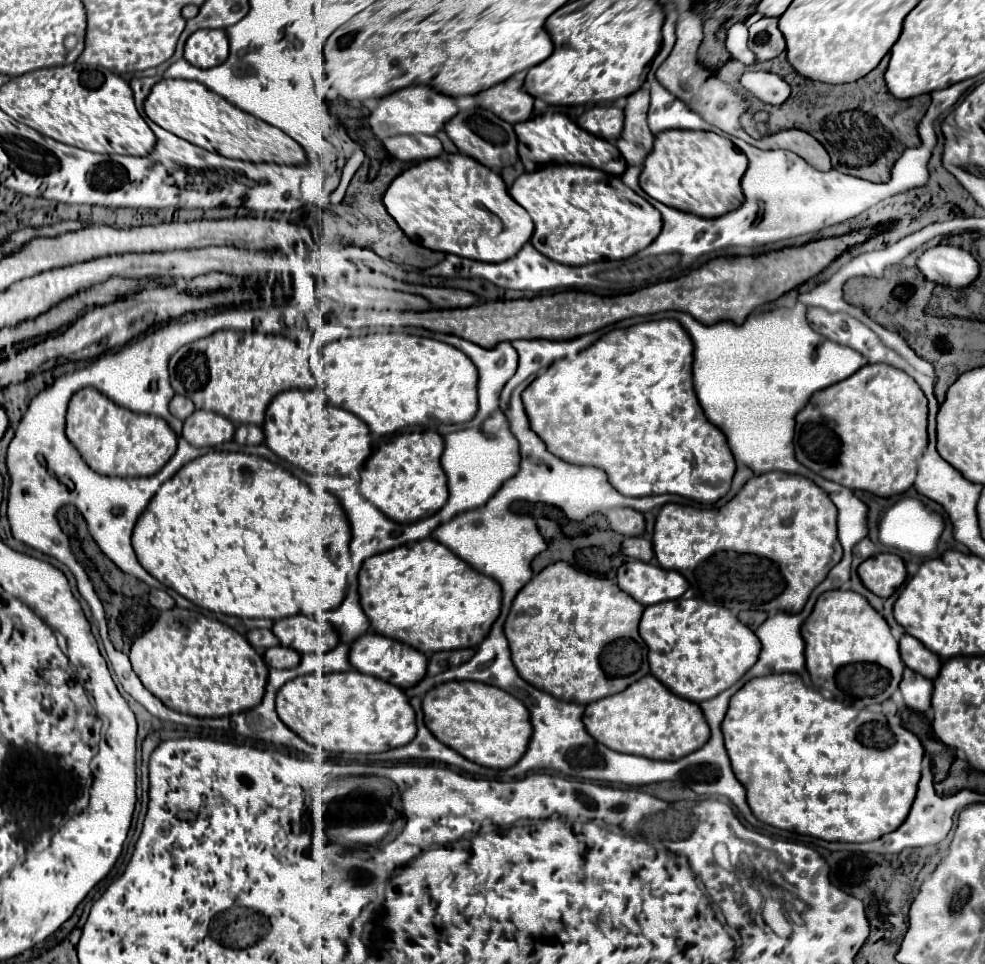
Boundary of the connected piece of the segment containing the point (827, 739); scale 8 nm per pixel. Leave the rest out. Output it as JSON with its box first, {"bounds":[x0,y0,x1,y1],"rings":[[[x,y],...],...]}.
{"bounds":[721,673,923,843],"rings":[[[771,673],[747,681],[731,697],[721,727],[733,771],[745,783],[749,807],[767,825],[825,841],[867,843],[895,831],[909,815],[921,777],[923,745],[905,727],[893,731],[881,713],[829,701],[805,687],[795,673]]]}

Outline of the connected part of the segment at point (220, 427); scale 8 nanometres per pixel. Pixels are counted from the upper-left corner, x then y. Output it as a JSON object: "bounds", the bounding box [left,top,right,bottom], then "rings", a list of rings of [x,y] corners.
{"bounds":[183,411,235,447],"rings":[[[193,411],[183,423],[183,437],[193,447],[213,447],[225,441],[231,441],[235,425],[217,413],[211,411]]]}

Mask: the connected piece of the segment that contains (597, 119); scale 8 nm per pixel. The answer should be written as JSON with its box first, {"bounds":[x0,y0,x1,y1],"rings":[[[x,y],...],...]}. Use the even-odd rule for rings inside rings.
{"bounds":[577,105,623,141],"rings":[[[595,105],[595,107],[589,107],[577,119],[577,123],[581,125],[581,129],[585,129],[597,137],[615,141],[623,129],[623,109],[613,107],[613,105],[611,107]]]}

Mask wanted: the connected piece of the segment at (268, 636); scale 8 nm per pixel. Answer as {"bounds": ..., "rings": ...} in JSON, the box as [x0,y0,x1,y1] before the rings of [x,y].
{"bounds":[247,629,277,651],"rings":[[[253,629],[253,631],[247,633],[247,639],[259,651],[261,649],[267,649],[269,645],[275,645],[277,643],[277,637],[269,629]]]}

